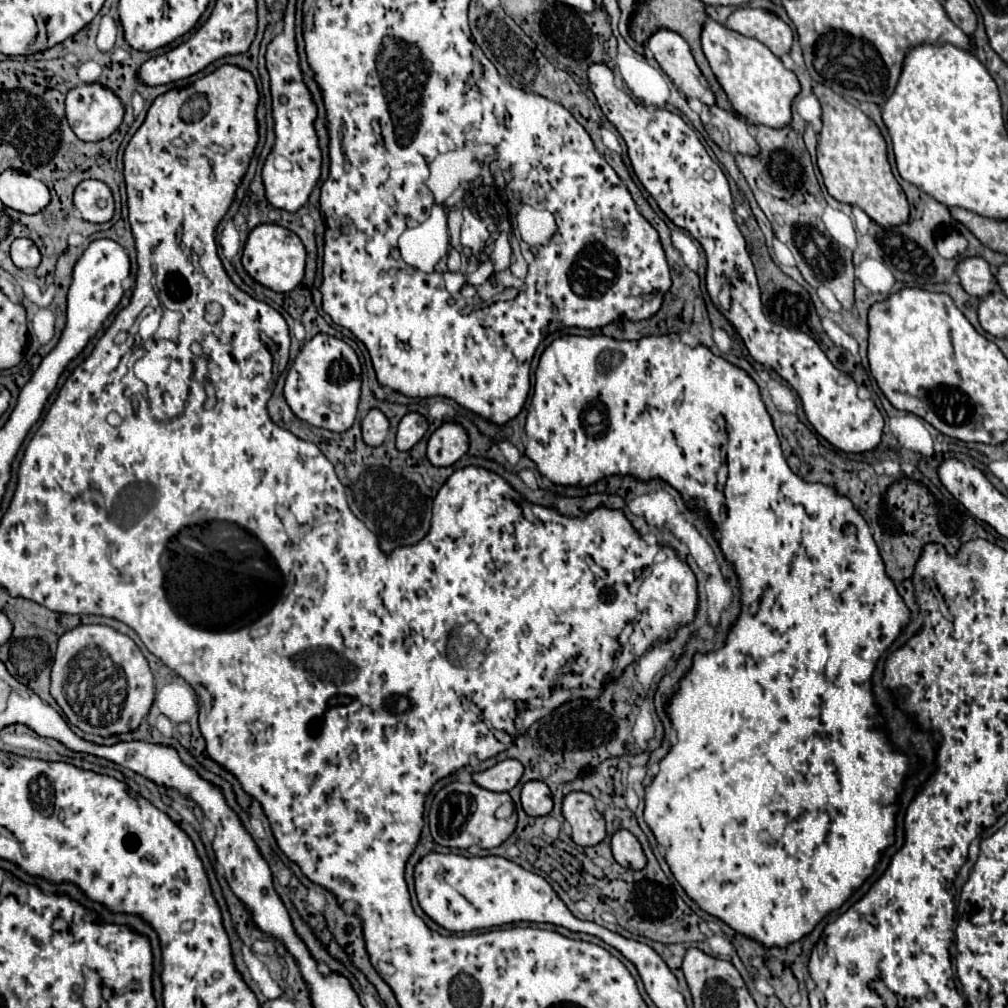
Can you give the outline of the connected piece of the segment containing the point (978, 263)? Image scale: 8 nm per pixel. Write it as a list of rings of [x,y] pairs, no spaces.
[[[966,257],[960,261],[956,265],[956,275],[960,277],[962,289],[972,297],[986,297],[996,287],[994,273],[982,257]]]

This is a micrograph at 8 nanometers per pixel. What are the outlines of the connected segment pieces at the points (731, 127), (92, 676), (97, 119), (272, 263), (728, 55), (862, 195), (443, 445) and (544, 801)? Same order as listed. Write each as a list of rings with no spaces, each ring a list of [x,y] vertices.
[[[704,105],[700,119],[708,135],[716,141],[716,145],[728,153],[748,153],[758,155],[758,145],[752,135],[748,135],[746,121],[734,117],[730,111],[720,109],[718,105]]]
[[[80,625],[60,637],[52,665],[52,697],[56,699],[68,721],[84,733],[110,737],[136,731],[144,717],[150,713],[154,695],[156,689],[148,661],[130,637],[106,625]]]
[[[82,83],[72,91],[68,91],[66,95],[66,119],[76,137],[82,141],[102,141],[110,137],[122,123],[122,117],[124,117],[124,107],[120,99],[100,83],[90,83],[90,85]]]
[[[274,223],[258,225],[256,229],[252,229],[242,251],[242,265],[246,273],[260,285],[278,293],[288,293],[302,281],[304,261],[306,261],[306,251],[300,237],[284,229],[282,225],[274,225]]]
[[[708,19],[702,27],[702,49],[704,55],[722,85],[732,109],[746,117],[750,125],[766,125],[766,127],[784,127],[790,123],[790,103],[800,93],[800,83],[796,75],[784,69],[782,61],[760,41],[752,37],[744,37],[714,19]]]
[[[814,83],[814,95],[822,105],[822,131],[818,135],[816,161],[828,193],[842,203],[858,205],[882,227],[908,221],[908,201],[892,175],[886,157],[886,141],[876,123],[826,85]]]
[[[444,423],[428,441],[428,461],[434,467],[450,467],[468,451],[468,435],[456,423]]]
[[[528,781],[528,783],[524,783],[520,799],[522,799],[522,807],[524,807],[526,815],[530,815],[530,817],[548,815],[552,811],[550,789],[548,789],[548,785],[544,781]]]

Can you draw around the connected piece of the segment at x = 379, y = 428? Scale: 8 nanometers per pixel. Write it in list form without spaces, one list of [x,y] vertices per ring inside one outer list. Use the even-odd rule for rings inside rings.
[[[378,409],[368,411],[368,415],[362,419],[362,439],[370,447],[380,447],[388,435],[388,429],[390,423],[384,417],[384,413]]]

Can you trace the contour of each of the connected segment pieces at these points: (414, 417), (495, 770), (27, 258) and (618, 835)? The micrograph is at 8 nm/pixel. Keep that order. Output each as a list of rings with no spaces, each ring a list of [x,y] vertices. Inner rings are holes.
[[[408,413],[400,425],[398,425],[398,433],[396,433],[396,449],[398,451],[410,451],[426,433],[428,429],[428,421],[418,415],[418,413]]]
[[[504,759],[486,771],[472,773],[472,781],[488,791],[510,791],[522,777],[522,765],[516,759]]]
[[[16,239],[10,247],[10,257],[18,269],[36,269],[40,265],[40,251],[30,239]]]
[[[618,829],[614,835],[612,835],[612,855],[614,859],[626,867],[626,869],[642,869],[646,865],[646,857],[642,853],[642,847],[638,843],[638,839],[626,831],[626,829]]]

